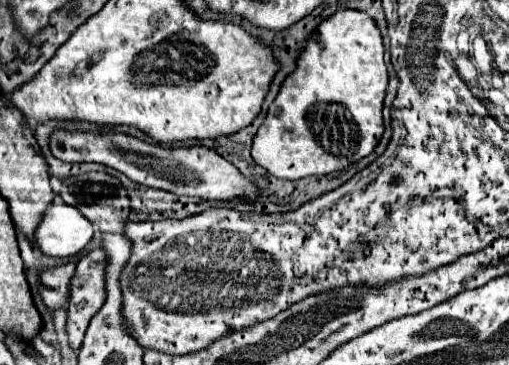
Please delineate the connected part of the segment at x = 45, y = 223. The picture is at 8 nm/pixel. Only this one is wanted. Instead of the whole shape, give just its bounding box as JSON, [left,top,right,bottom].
[36,200,92,258]

